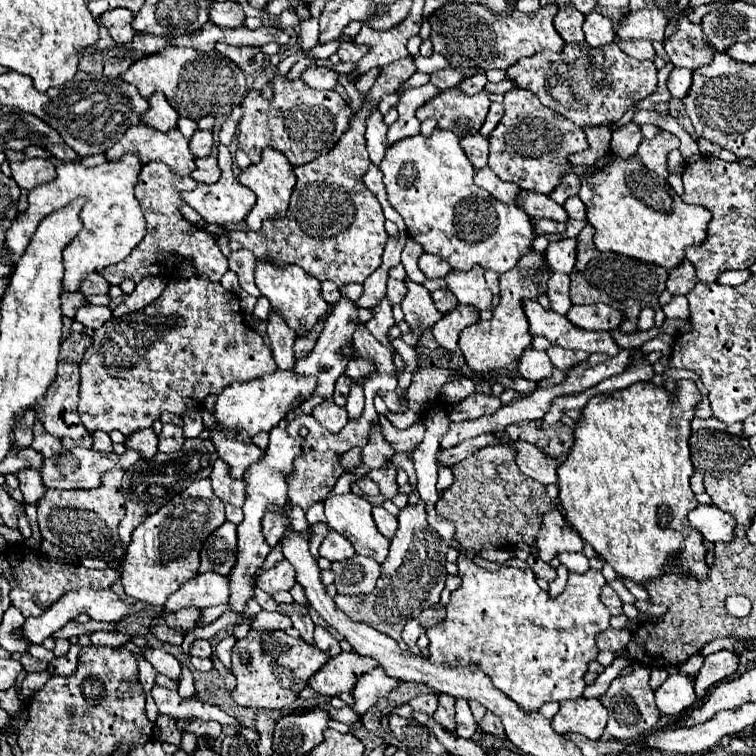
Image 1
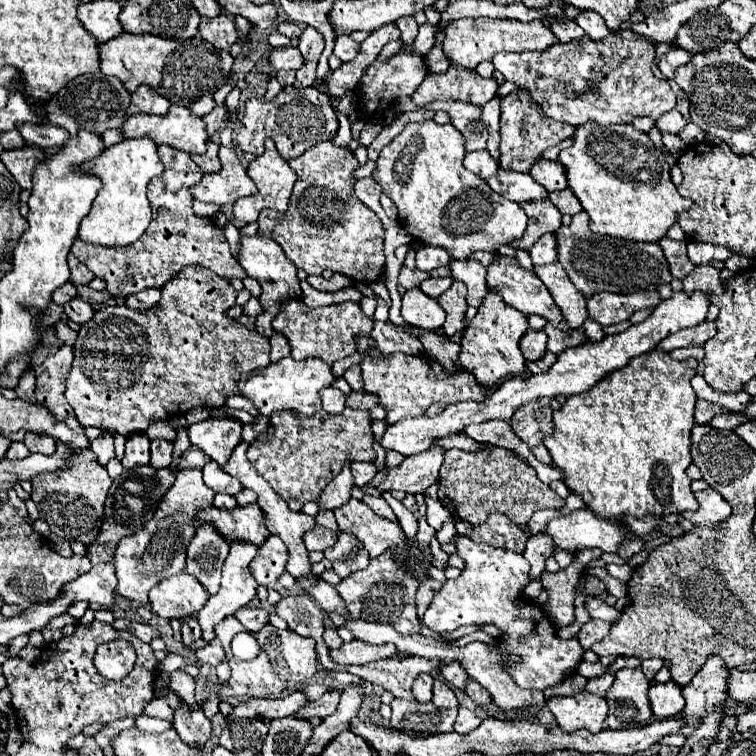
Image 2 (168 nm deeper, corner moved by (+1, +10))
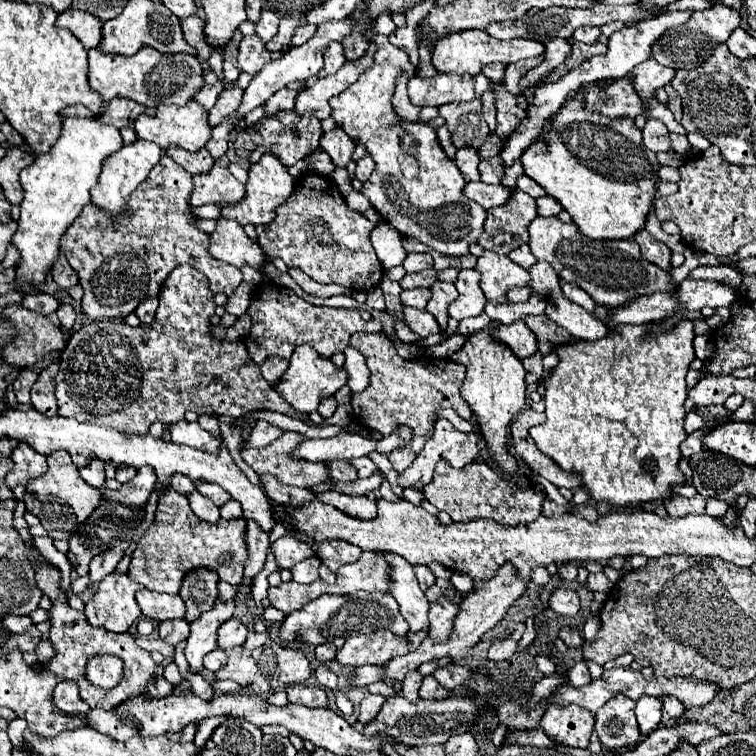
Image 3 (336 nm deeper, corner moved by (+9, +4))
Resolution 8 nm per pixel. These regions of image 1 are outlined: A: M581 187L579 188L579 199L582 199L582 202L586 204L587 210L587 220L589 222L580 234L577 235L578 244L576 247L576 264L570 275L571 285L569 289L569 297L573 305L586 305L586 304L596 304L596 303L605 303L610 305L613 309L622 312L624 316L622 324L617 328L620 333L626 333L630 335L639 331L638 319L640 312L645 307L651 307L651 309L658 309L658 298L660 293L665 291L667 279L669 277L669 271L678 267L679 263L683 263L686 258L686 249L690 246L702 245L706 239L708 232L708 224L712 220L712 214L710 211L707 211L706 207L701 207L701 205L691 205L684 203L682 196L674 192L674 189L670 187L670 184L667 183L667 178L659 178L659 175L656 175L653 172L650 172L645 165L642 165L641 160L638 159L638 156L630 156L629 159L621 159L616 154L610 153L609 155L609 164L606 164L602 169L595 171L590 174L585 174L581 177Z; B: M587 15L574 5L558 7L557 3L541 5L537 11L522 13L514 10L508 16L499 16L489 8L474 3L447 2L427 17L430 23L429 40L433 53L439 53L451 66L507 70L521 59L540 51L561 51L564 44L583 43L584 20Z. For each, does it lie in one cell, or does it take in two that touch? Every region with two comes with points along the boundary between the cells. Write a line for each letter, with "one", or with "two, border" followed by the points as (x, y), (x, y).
A: two, border (590, 223), (594, 229), (592, 239), (599, 250), (613, 251), (652, 262), (668, 272)
B: two, border (558, 7), (553, 16), (553, 26), (565, 43)

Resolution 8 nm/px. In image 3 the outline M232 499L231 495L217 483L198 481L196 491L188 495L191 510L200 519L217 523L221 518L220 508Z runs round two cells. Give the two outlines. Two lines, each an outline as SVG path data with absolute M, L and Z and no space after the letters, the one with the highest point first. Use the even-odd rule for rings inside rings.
M198 481L196 491L199 491L201 495L205 495L205 498L211 499L219 508L232 499L231 495L223 487L218 486L217 483Z
M193 491L188 495L191 510L200 519L206 519L209 523L217 523L221 518L220 508L211 499L205 498L199 491Z

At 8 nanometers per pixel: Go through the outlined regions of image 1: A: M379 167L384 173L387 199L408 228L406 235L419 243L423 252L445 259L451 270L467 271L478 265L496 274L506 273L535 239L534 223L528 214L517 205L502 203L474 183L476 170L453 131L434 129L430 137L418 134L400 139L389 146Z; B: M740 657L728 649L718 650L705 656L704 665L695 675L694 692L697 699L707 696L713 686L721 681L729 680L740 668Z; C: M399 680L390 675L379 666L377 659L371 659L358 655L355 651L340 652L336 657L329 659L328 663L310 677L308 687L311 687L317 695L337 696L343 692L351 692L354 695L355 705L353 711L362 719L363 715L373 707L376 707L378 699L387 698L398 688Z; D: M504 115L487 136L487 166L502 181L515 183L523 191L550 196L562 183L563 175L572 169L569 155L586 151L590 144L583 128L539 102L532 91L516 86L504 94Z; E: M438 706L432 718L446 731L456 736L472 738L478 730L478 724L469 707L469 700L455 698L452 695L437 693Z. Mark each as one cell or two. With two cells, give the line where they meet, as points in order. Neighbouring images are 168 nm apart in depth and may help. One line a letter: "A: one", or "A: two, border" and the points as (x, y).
A: one
B: one
C: two, border (378, 666), (368, 670), (354, 684), (351, 692)
D: one
E: two, border (455, 698), (454, 715), (455, 731)

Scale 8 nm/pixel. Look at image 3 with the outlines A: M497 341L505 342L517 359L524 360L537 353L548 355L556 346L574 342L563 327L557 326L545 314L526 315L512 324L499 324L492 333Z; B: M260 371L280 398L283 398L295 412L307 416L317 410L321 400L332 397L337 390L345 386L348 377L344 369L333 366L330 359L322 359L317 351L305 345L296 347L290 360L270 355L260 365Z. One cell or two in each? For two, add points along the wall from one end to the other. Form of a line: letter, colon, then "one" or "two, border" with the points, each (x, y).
A: two, border (524, 320), (524, 323), (536, 336), (538, 349)
B: two, border (288, 360), (281, 377), (276, 383), (272, 384)

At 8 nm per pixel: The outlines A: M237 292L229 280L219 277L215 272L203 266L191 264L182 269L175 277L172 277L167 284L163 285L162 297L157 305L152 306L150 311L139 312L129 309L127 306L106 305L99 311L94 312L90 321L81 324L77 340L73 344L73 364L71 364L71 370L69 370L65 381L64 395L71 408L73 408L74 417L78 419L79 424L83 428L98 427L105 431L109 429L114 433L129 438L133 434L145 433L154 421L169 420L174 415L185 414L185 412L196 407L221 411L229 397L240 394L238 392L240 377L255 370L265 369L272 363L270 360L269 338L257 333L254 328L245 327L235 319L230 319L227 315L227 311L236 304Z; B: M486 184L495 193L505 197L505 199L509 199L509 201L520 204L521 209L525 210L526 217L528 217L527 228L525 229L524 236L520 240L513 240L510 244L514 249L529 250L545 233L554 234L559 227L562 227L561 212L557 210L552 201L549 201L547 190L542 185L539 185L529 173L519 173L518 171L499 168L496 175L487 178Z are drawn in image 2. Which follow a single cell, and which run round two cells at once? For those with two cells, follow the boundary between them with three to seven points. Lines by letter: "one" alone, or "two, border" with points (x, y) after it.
A: one
B: two, border (547, 199), (521, 201), (519, 203)

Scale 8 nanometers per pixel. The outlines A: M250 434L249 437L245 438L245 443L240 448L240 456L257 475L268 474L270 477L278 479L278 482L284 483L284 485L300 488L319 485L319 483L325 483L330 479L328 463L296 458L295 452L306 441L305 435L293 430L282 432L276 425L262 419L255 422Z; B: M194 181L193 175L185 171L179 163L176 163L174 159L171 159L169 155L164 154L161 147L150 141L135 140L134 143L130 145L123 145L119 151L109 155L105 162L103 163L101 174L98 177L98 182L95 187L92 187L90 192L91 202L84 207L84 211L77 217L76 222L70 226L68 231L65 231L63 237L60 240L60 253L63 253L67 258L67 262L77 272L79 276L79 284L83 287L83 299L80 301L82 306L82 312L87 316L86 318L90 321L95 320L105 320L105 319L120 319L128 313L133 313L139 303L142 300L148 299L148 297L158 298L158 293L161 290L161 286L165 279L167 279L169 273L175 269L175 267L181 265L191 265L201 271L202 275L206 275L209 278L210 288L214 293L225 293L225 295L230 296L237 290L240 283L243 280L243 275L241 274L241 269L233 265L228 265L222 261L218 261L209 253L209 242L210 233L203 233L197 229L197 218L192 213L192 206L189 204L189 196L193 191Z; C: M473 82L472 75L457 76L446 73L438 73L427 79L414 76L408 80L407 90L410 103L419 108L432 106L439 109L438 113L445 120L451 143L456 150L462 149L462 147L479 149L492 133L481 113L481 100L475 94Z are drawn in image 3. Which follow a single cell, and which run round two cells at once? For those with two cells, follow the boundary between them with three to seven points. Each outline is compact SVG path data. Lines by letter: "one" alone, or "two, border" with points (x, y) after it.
A: two, border (282, 433), (265, 445), (257, 448), (243, 445)
B: two, border (164, 154), (129, 196), (127, 206), (131, 213), (130, 218), (115, 220), (89, 202)
C: two, border (476, 97), (461, 102), (446, 102), (438, 108)

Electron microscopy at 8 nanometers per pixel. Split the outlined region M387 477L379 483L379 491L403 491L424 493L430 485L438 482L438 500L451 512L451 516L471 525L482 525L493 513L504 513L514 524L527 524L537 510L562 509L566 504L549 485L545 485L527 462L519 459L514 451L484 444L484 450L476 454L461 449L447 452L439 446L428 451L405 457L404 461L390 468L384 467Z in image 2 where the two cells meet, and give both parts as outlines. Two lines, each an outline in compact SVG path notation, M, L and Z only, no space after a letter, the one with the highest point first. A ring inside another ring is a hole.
M487 444L476 454L456 448L444 453L439 469L437 499L451 512L451 516L471 525L482 525L489 515L496 512L504 513L514 524L527 524L535 511L562 509L566 504L514 451Z
M435 445L428 451L405 457L395 468L384 467L387 477L376 489L381 492L398 490L405 494L424 493L430 485L438 482L443 460L443 450Z

